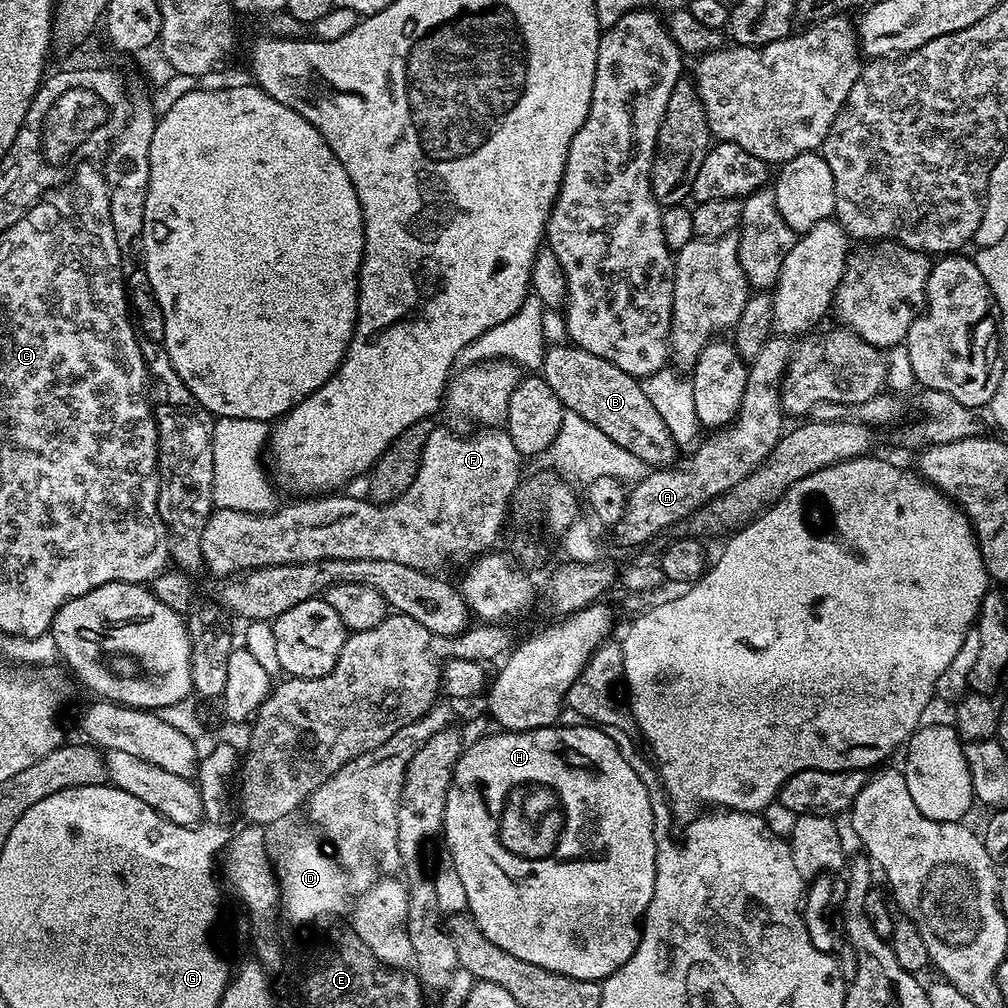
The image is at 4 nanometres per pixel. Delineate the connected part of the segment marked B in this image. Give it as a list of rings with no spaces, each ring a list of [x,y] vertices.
[[[565,343],[549,345],[545,349],[540,374],[567,411],[585,418],[612,442],[634,454],[645,467],[667,468],[677,463],[679,445],[646,397],[637,377],[626,374],[596,354]]]

